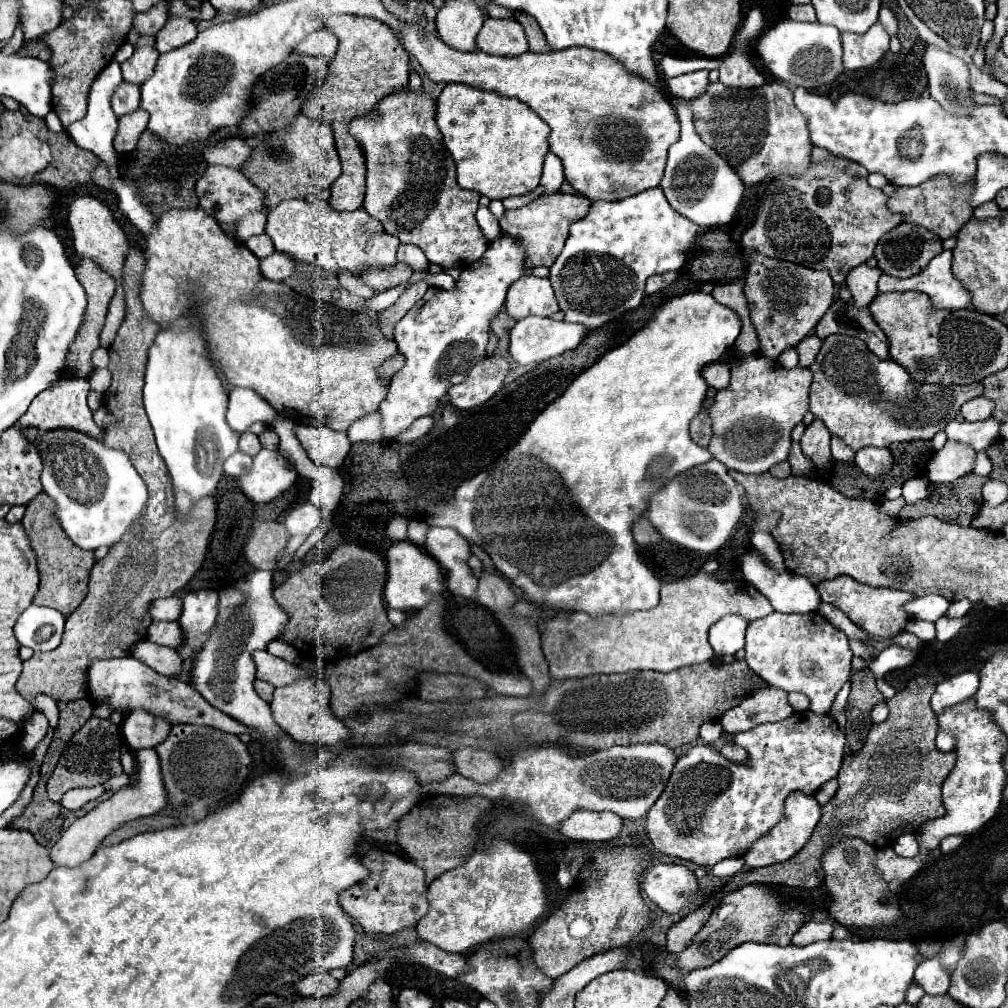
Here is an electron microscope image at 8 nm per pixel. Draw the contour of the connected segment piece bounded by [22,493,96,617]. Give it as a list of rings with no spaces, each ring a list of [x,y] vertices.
[[[40,493],[36,499],[28,503],[28,511],[22,519],[22,525],[32,541],[32,547],[38,557],[38,567],[40,567],[40,591],[34,597],[34,605],[54,607],[64,617],[72,615],[88,593],[90,571],[96,563],[94,551],[84,551],[70,541],[70,537],[64,533],[56,517],[56,503],[48,499],[46,493]]]

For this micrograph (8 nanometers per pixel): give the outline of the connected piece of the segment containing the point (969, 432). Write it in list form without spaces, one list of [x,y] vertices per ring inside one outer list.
[[[986,419],[980,423],[968,423],[968,421],[950,421],[946,425],[946,435],[952,441],[958,443],[968,443],[968,447],[976,449],[976,451],[986,451],[996,439],[998,439],[998,429],[1000,423],[996,423],[996,419]]]

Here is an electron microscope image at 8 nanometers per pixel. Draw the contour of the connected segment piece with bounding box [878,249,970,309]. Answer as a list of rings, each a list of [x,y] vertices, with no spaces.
[[[944,249],[940,255],[936,255],[926,269],[920,273],[900,279],[900,277],[890,277],[882,275],[878,283],[880,293],[890,293],[890,291],[922,291],[930,297],[932,305],[936,309],[966,309],[970,305],[968,291],[960,287],[960,283],[954,279],[952,271],[952,251]]]

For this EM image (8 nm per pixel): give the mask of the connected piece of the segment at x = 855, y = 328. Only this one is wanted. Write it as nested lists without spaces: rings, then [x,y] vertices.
[[[848,303],[830,305],[826,315],[816,325],[816,335],[820,339],[826,339],[828,335],[834,335],[834,333],[846,333],[846,335],[860,337],[868,345],[868,349],[874,351],[874,355],[878,355],[880,359],[890,357],[888,339],[884,331],[874,323],[868,309],[856,311],[856,307]]]

